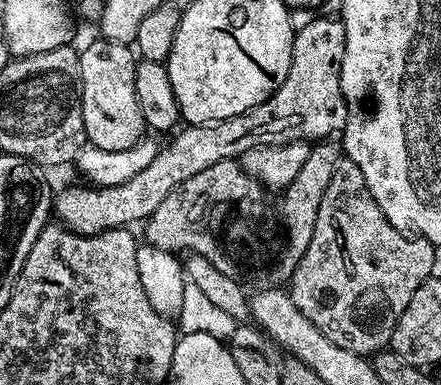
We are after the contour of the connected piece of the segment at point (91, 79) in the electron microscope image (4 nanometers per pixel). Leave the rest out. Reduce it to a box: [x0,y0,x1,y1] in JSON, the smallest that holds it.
[78,38,147,150]

